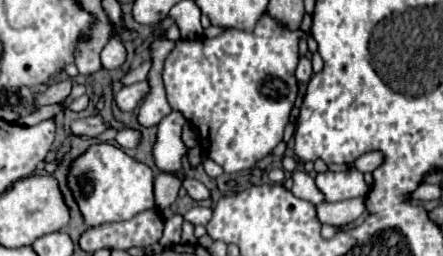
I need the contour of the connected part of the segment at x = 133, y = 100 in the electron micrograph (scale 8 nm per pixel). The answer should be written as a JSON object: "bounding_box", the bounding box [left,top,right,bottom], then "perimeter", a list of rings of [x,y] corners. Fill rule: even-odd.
{"bounding_box":[116,81,150,111],"perimeter":[[[146,81],[142,83],[134,83],[134,85],[128,85],[124,87],[118,95],[116,95],[116,105],[120,111],[132,111],[146,95],[150,93],[150,85]]]}

